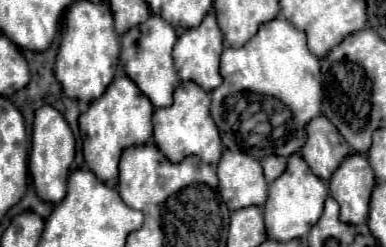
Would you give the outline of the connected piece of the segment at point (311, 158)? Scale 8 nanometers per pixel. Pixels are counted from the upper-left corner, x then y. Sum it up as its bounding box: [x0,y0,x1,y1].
[300,116,352,180]

